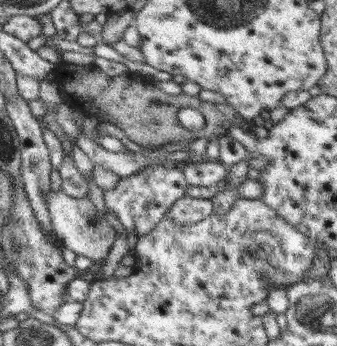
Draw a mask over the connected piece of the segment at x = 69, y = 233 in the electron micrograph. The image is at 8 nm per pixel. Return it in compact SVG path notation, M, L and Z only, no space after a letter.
M47 191L47 210L53 222L53 231L57 239L61 241L63 247L75 252L75 254L82 254L87 256L93 262L97 260L105 260L109 255L109 251L113 250L114 239L116 232L105 219L99 217L97 208L93 205L89 198L74 198L68 196L63 191Z

